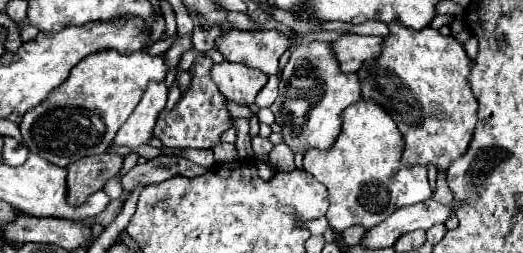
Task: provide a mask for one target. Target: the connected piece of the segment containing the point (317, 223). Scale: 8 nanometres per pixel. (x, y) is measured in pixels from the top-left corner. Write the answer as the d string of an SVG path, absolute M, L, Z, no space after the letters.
M320 216L320 218L316 218L316 220L308 220L308 222L296 220L296 224L298 224L300 228L308 228L312 234L324 234L326 228L328 228L328 222L326 222L324 216Z

